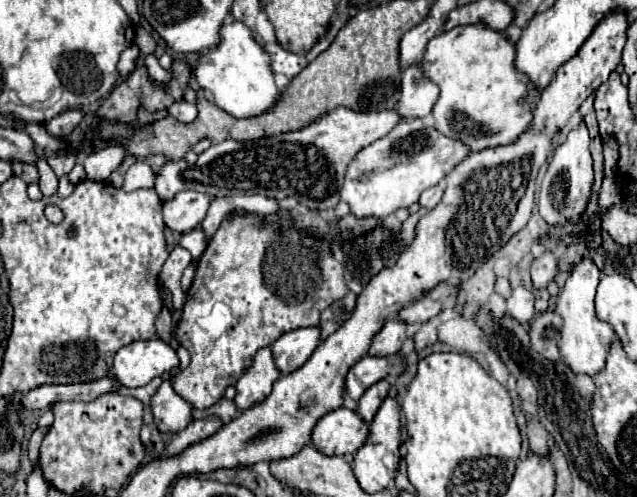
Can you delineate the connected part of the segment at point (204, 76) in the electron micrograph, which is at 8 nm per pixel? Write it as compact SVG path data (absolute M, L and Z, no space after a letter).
M240 21L226 23L220 31L222 41L218 47L208 49L194 69L194 75L204 91L210 91L214 95L214 103L238 119L258 117L274 109L274 105L280 101L282 93L276 87L274 71L270 65L268 51L254 39L252 29L248 29Z

